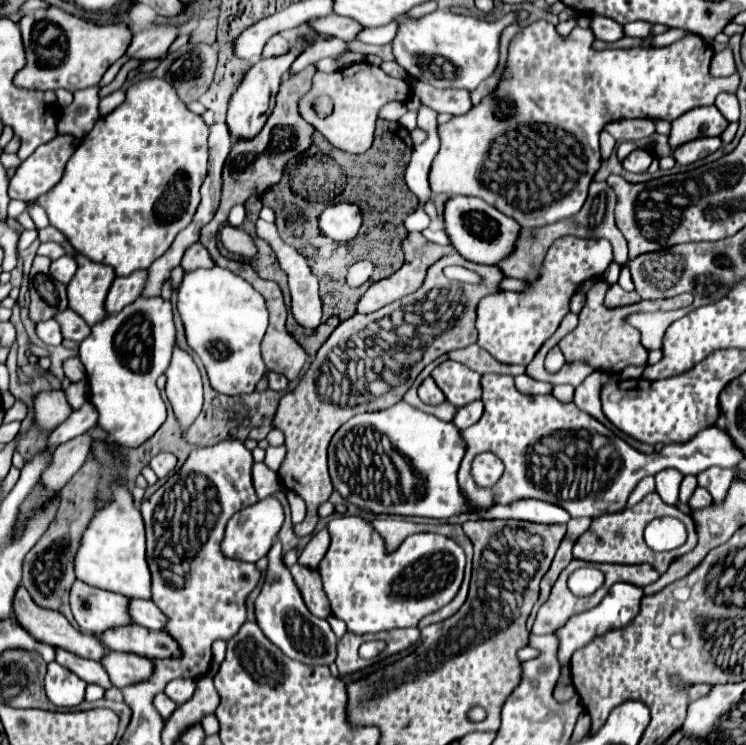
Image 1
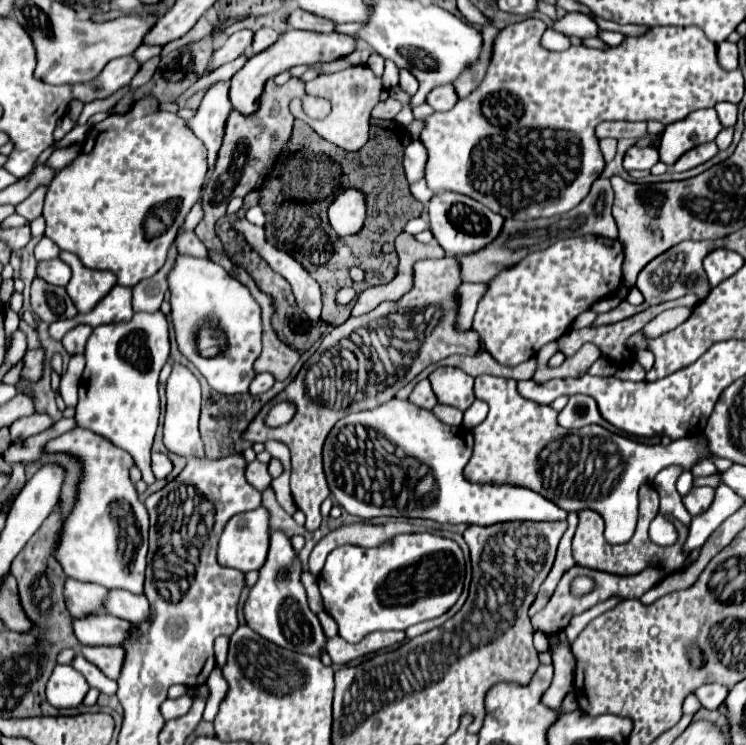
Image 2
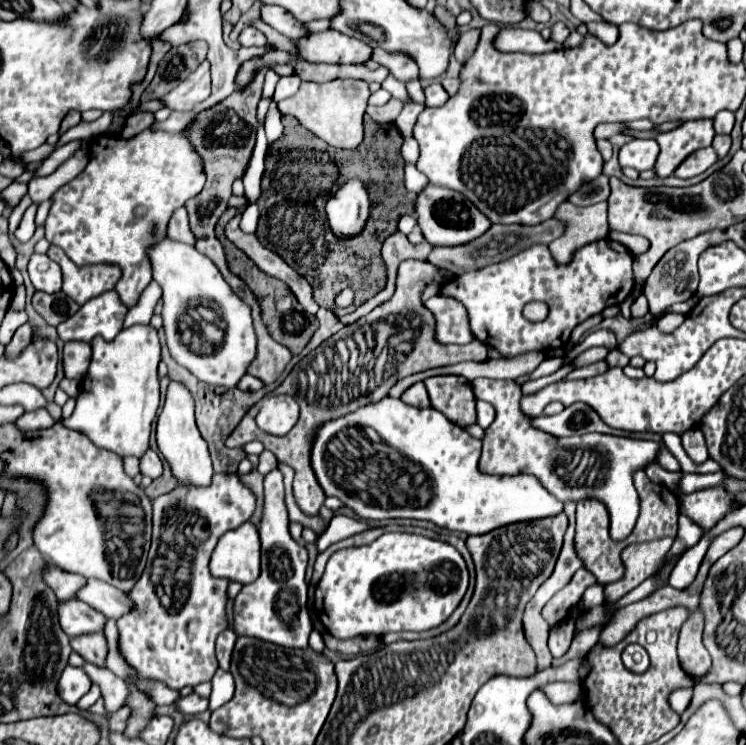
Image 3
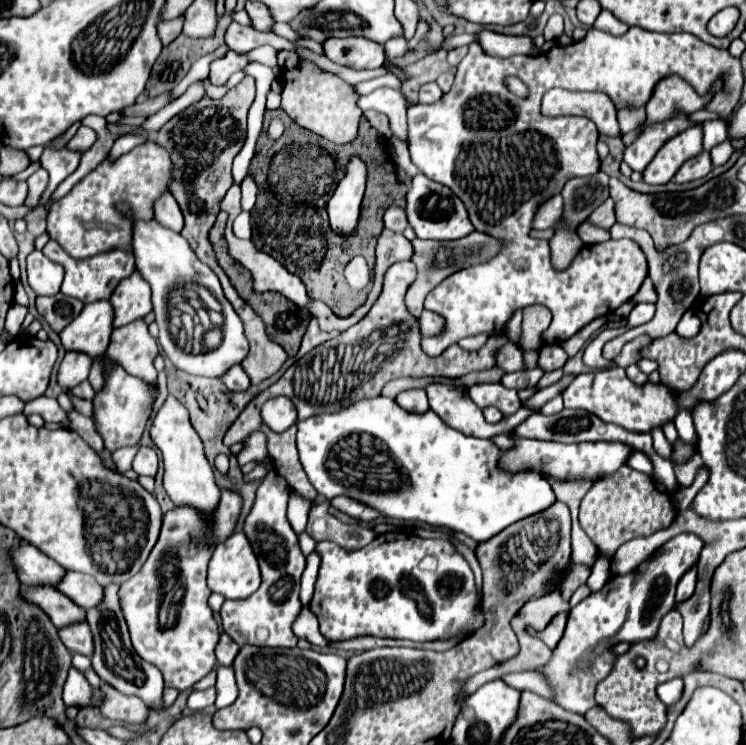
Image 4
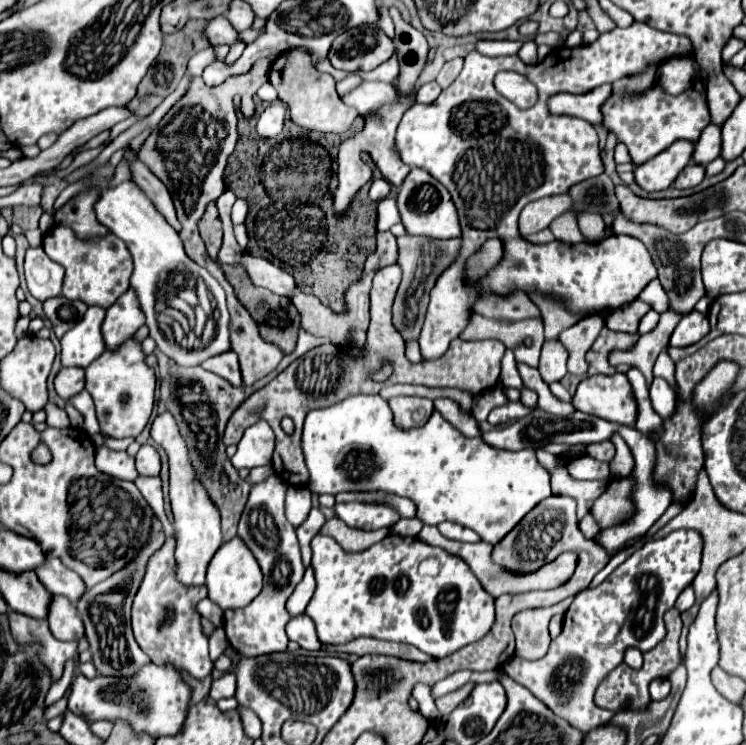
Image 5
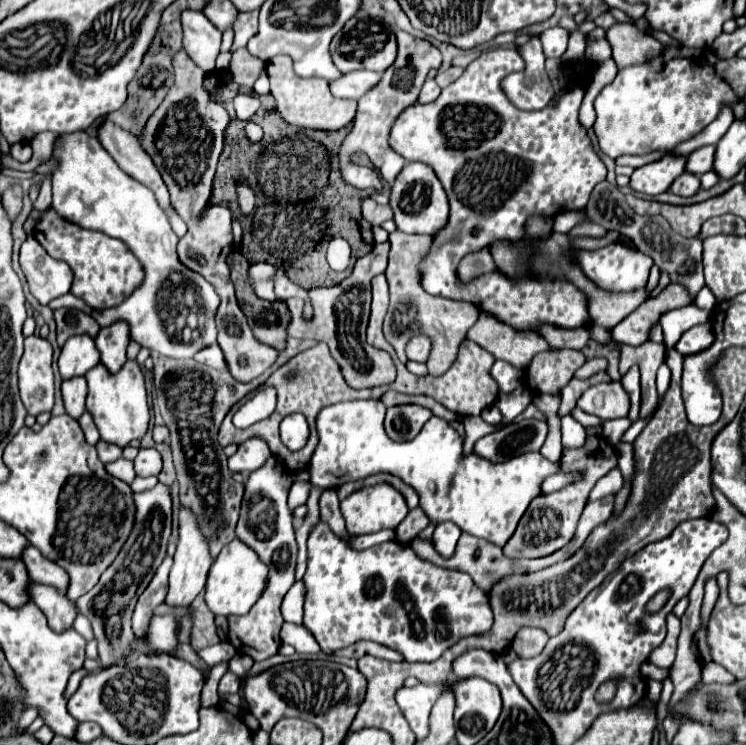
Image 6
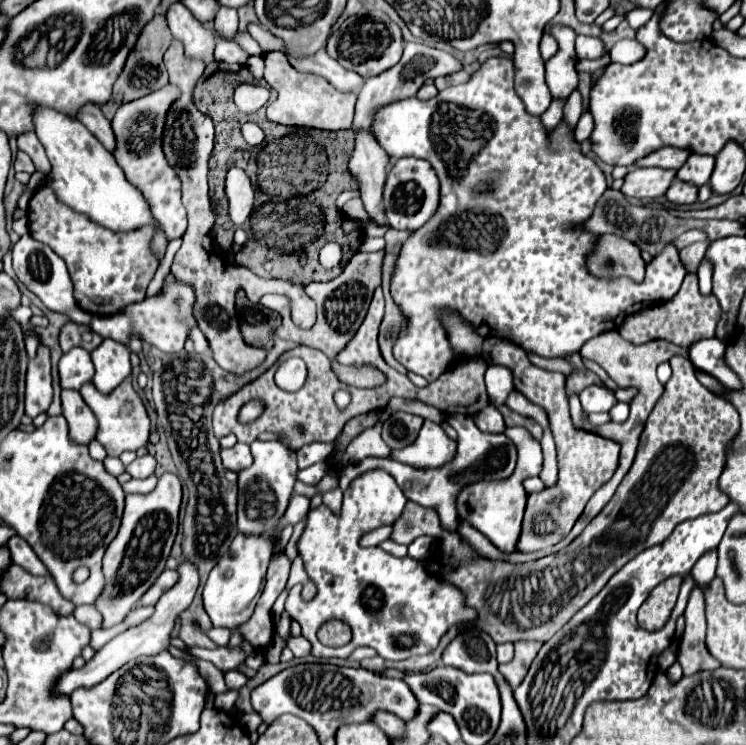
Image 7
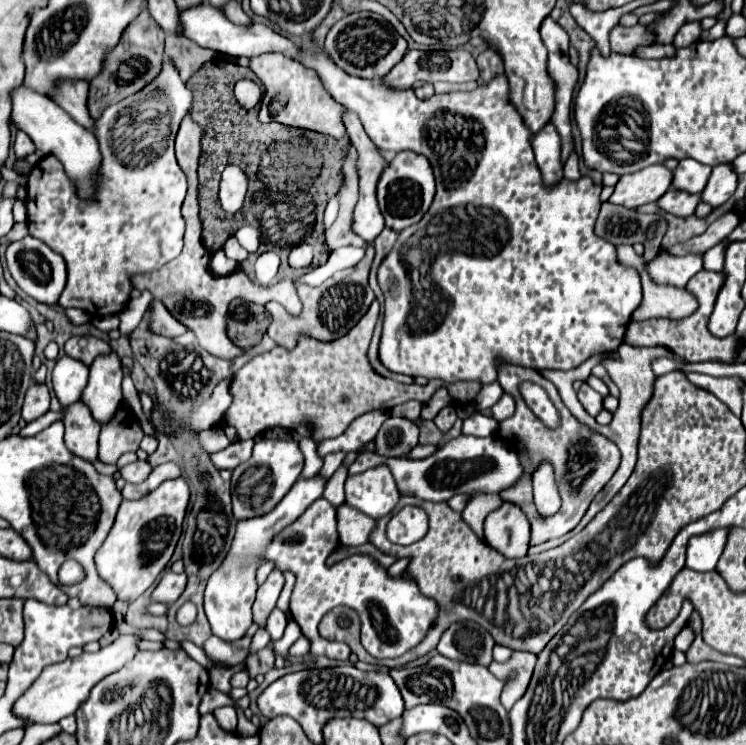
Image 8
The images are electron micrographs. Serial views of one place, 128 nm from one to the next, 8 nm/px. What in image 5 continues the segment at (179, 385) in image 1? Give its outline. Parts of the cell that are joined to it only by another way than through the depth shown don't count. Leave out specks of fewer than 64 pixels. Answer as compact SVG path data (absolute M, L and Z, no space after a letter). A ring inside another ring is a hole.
M164 410L162 414L154 418L150 436L158 446L164 448L164 452L168 454L168 464L170 464L170 502L172 502L172 512L174 512L174 530L178 536L178 544L176 544L178 580L190 586L204 584L206 566L222 544L220 510L216 508L216 504L212 504L212 498L208 496L206 486L198 480L198 474L190 462L186 440L184 436L180 436L178 424L168 410Z

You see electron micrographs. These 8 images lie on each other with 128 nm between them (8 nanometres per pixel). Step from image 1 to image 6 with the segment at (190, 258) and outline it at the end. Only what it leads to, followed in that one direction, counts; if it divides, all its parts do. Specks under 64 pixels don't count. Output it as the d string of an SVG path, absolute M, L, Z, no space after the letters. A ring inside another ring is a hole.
M106 120L106 122L100 126L100 130L98 130L98 140L102 142L102 146L108 150L108 154L116 160L116 164L118 164L128 176L132 176L134 180L142 182L144 186L148 186L148 188L154 192L154 196L156 196L156 200L158 200L158 204L160 204L160 208L166 212L166 216L168 216L168 220L170 220L172 230L174 230L178 236L184 236L184 234L186 234L186 222L184 222L184 220L176 214L176 210L172 208L172 204L170 204L170 196L168 196L168 188L166 188L166 184L164 184L160 172L156 170L154 162L150 160L150 156L140 148L138 138L132 136L130 132L118 128L118 126L112 124L110 120Z

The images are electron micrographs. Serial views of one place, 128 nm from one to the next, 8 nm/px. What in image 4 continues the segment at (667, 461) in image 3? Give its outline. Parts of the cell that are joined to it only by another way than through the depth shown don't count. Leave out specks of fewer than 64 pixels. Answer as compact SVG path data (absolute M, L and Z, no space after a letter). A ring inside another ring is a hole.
M656 428L656 430L652 430L650 432L652 434L652 438L654 438L654 448L656 448L656 454L658 456L664 456L664 458L672 458L672 444L664 438L664 432L660 430L660 428Z

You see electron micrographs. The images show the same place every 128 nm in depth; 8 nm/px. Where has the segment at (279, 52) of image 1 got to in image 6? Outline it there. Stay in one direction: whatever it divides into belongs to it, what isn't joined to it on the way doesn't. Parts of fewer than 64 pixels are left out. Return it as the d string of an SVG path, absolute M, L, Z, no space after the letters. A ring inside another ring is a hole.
M186 10L182 14L184 50L206 72L214 70L214 62L220 52L222 32L202 14Z

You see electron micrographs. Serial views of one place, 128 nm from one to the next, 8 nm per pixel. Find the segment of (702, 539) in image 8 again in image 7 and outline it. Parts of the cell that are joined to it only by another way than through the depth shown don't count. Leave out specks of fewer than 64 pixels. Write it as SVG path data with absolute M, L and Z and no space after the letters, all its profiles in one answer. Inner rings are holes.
M716 550L706 552L696 566L692 568L692 576L700 588L706 588L716 578Z

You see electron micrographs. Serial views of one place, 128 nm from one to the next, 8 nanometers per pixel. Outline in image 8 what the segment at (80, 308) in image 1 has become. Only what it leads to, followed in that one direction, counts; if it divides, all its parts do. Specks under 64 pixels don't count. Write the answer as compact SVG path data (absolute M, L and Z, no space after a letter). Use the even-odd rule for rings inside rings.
M164 60L160 76L152 84L104 110L104 114L96 120L94 132L102 152L102 176L96 202L82 202L76 198L62 164L54 156L44 156L26 174L26 190L30 190L30 198L26 198L26 208L30 200L30 236L48 244L66 260L68 266L68 284L60 296L62 308L84 308L94 318L120 314L126 308L134 288L132 276L160 270L166 262L180 254L184 238L184 218L180 208L186 196L186 176L176 164L174 138L180 120L190 110L190 102L190 90L180 80L176 68Z

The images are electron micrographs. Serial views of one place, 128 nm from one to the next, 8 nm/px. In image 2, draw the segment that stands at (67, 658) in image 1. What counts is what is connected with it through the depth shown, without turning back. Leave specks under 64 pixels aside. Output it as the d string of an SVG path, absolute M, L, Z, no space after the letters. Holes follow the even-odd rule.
M78 654L76 660L72 660L70 666L76 668L76 670L86 678L86 682L88 682L92 688L96 688L96 690L100 690L100 692L104 692L104 694L116 694L116 682L110 680L110 678L106 678L106 676L102 674L102 670L100 670L98 666L90 664L82 654Z

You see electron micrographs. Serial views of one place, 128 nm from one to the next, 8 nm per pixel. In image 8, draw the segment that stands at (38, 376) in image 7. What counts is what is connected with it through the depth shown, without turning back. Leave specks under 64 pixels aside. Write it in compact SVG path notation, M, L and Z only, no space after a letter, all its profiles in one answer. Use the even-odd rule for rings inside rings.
M32 382L26 392L24 406L22 406L22 418L26 422L32 422L38 416L42 416L44 412L48 412L48 406L50 406L50 394L48 394L46 384Z

